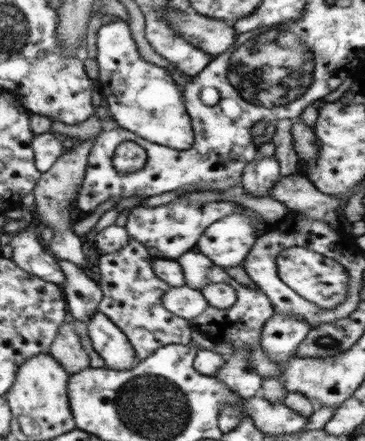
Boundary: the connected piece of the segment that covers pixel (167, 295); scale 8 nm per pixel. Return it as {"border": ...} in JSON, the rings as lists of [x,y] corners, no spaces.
{"border":[[[186,285],[171,287],[164,292],[162,305],[173,316],[184,318],[186,321],[200,317],[202,312],[208,307],[202,292],[189,288]]]}

